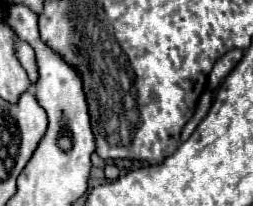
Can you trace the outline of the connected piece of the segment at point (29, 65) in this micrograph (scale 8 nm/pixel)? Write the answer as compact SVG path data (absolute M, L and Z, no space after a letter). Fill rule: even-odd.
M17 38L17 58L21 62L21 66L25 68L27 76L29 76L29 82L31 86L35 86L39 82L39 72L37 72L37 60L35 60L35 50Z

